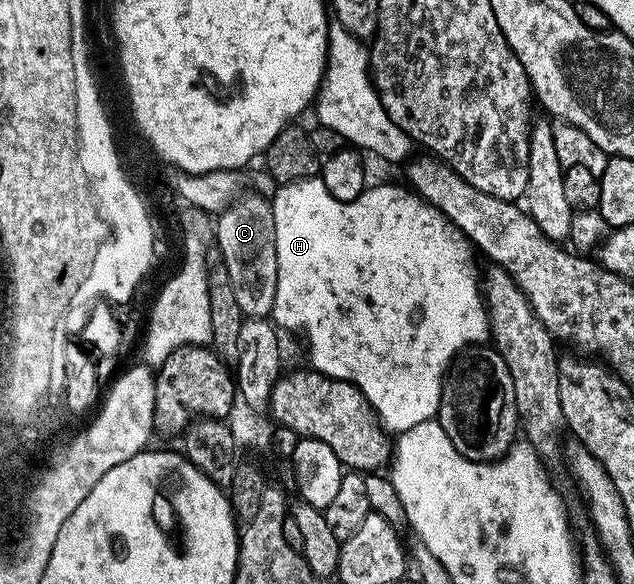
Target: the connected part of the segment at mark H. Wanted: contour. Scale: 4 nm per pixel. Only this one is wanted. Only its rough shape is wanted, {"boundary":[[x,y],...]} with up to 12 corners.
{"boundary":[[283,183],[273,323],[390,434],[491,339],[471,245],[394,184]]}

